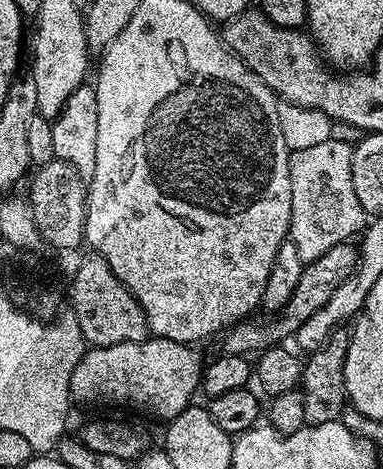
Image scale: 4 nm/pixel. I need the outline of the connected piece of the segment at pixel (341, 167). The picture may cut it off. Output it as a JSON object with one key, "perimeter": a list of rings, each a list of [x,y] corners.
{"perimeter":[[[330,139],[315,147],[295,150],[289,155],[291,179],[291,219],[288,240],[295,243],[307,263],[319,259],[331,247],[356,238],[367,224],[367,214],[355,195],[351,183],[353,145]]]}

